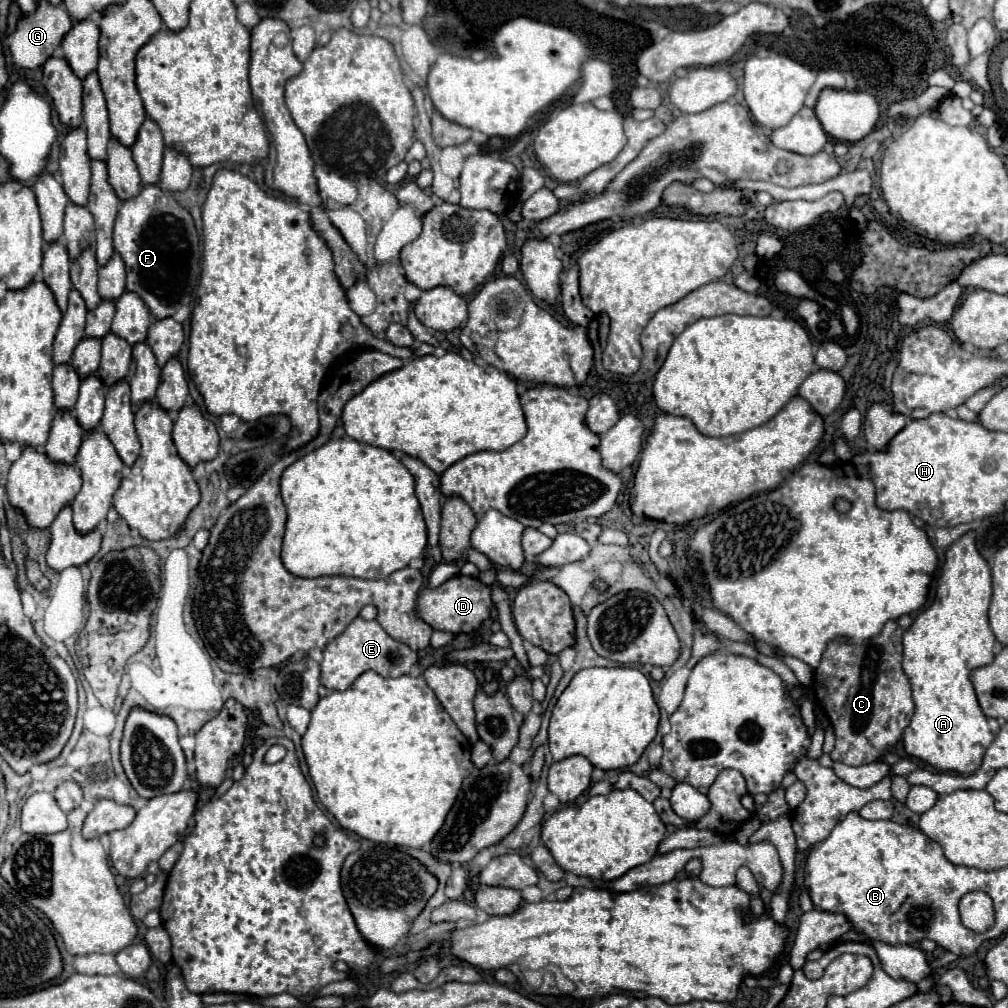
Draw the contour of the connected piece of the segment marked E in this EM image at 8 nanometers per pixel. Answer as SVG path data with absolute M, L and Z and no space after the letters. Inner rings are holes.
M360 616L350 622L350 626L334 638L326 648L324 648L324 660L320 662L322 668L322 684L330 690L344 692L352 686L352 682L364 674L366 670L374 670L382 676L404 676L408 674L410 666L418 660L416 652L388 636L388 632L376 622L376 620L362 620Z

